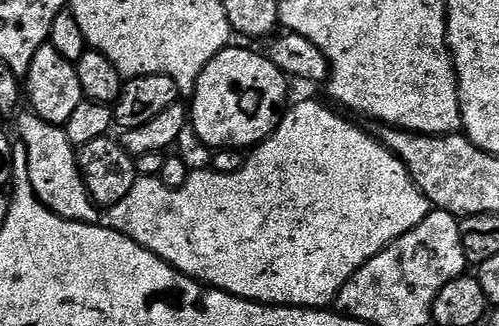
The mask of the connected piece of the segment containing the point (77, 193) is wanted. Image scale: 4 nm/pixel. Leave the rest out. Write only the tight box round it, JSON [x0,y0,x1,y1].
[17,111,103,225]

